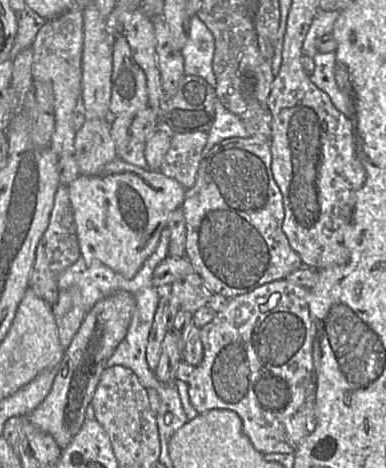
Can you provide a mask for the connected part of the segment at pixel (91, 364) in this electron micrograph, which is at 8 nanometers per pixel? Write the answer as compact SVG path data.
M119 291L87 311L79 330L64 351L49 394L28 415L29 421L50 434L61 449L69 445L83 425L86 409L91 404L103 371L108 368L107 361L126 336L135 306L131 293Z

